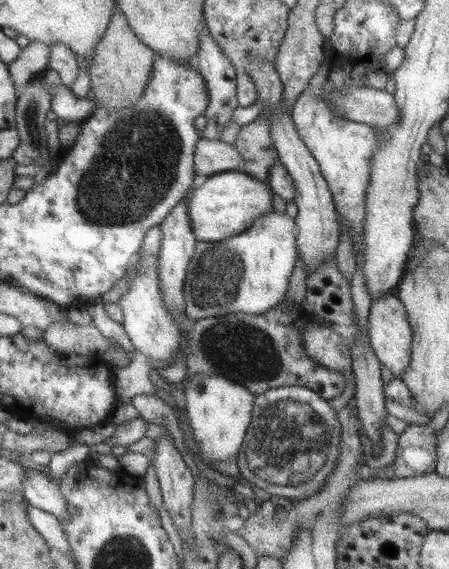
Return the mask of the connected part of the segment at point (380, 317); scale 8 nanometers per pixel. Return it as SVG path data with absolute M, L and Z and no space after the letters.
M395 291L373 299L368 318L368 332L371 345L379 362L391 370L395 377L405 374L405 370L407 370L407 366L411 362L413 330L411 329L406 309Z

